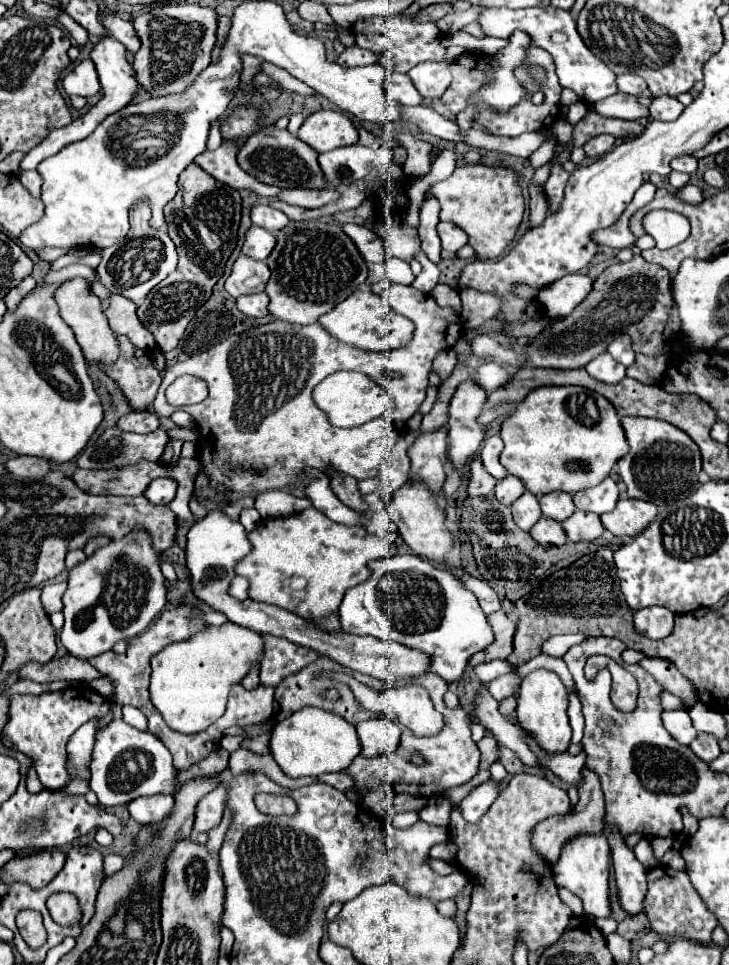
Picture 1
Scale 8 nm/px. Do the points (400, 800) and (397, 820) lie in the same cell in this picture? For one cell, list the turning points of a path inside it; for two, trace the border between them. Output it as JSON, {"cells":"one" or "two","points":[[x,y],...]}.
{"cells":"two","points":[[399,813],[411,811],[420,812]]}

